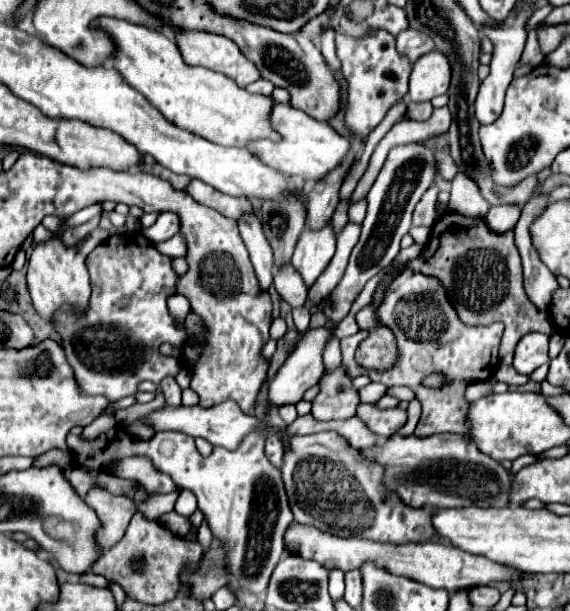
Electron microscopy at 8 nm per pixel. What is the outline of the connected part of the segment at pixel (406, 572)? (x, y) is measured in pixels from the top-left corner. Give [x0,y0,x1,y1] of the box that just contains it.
[287,523,519,593]

